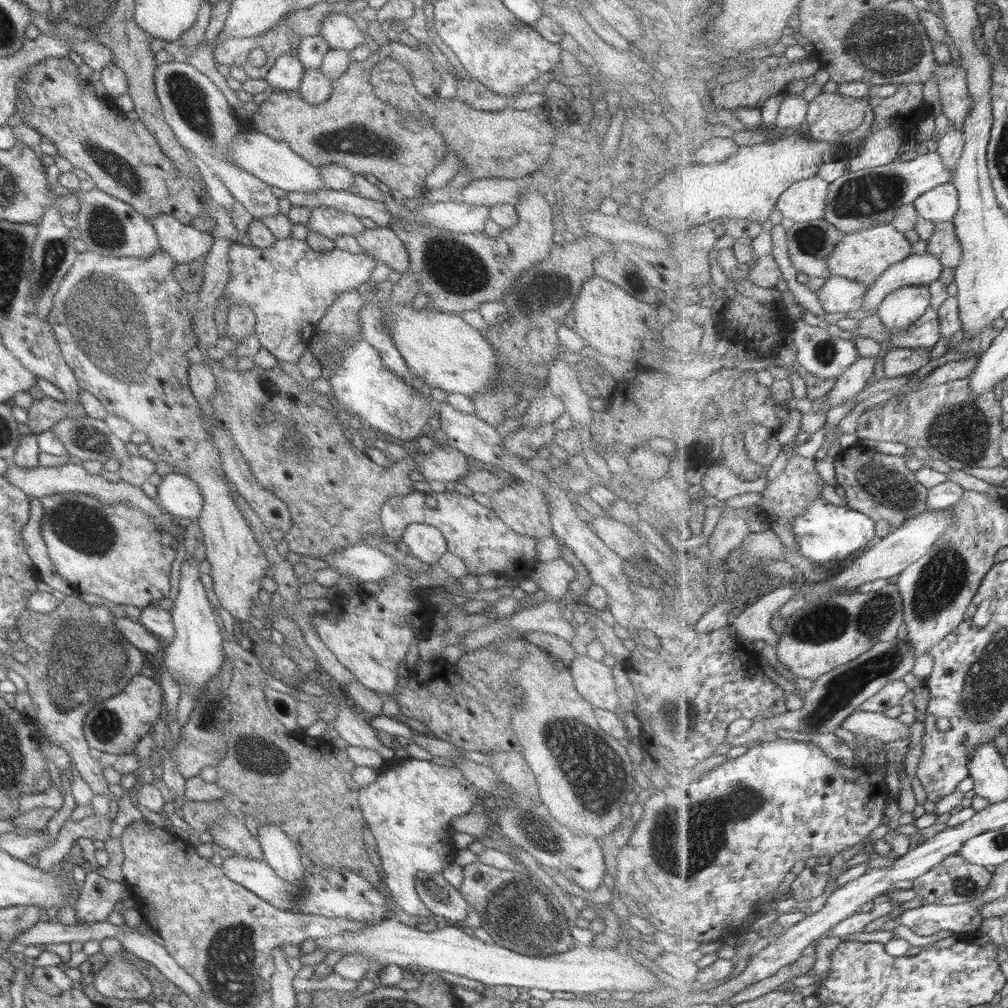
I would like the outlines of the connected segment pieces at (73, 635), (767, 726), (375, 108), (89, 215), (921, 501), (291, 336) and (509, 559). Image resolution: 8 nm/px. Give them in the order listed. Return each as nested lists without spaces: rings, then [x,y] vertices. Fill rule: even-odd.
[[[75,594],[66,595],[59,602],[58,607],[45,614],[35,613],[25,608],[17,617],[12,629],[13,638],[25,642],[25,646],[35,649],[36,656],[32,662],[18,671],[18,674],[25,680],[27,691],[32,695],[32,703],[36,708],[35,727],[42,738],[46,738],[62,748],[68,754],[71,769],[77,770],[79,778],[89,786],[93,795],[103,795],[112,803],[114,796],[108,792],[109,782],[103,777],[100,762],[89,756],[86,740],[83,734],[83,719],[88,713],[88,709],[94,704],[107,700],[119,694],[125,685],[135,675],[139,675],[142,666],[150,660],[140,650],[130,645],[119,631],[113,627],[113,609],[104,603],[90,603],[90,601],[80,601]]]
[[[906,636],[878,642],[859,658],[824,674],[816,681],[813,690],[808,692],[804,705],[799,710],[788,710],[785,714],[761,721],[754,720],[750,727],[740,735],[725,736],[723,743],[730,747],[748,747],[751,742],[755,742],[763,734],[767,734],[767,732],[777,733],[781,729],[815,734],[833,733],[837,726],[841,726],[846,718],[857,711],[866,700],[875,696],[888,682],[901,680],[905,674],[909,674],[915,666],[916,657],[918,656],[916,656],[910,642],[906,640]]]
[[[390,41],[379,46],[379,49],[370,53],[362,61],[350,61],[345,72],[331,82],[331,92],[325,102],[315,106],[303,102],[303,99],[295,90],[289,92],[275,92],[265,97],[264,101],[258,104],[257,111],[249,118],[239,120],[241,131],[256,131],[276,142],[283,142],[305,162],[311,166],[320,167],[323,165],[337,165],[346,168],[351,174],[371,174],[379,182],[383,182],[389,188],[389,195],[393,200],[399,202],[416,203],[423,196],[425,178],[433,170],[433,167],[443,158],[445,147],[443,139],[437,134],[430,122],[424,118],[414,118],[411,115],[399,114],[394,107],[381,102],[373,93],[368,76],[369,68],[375,65],[378,60],[388,56],[398,61],[406,68],[410,80],[416,91],[429,98],[436,95],[436,90],[441,83],[439,68],[428,59],[416,47],[409,47],[400,41]]]
[[[92,188],[75,196],[79,210],[73,214],[77,221],[74,236],[85,245],[86,250],[95,251],[101,256],[117,258],[149,258],[160,250],[152,224],[143,215],[135,212],[131,206],[103,191]]]
[[[860,443],[842,450],[834,462],[835,478],[844,489],[849,508],[875,520],[887,520],[892,529],[901,528],[906,520],[927,511],[930,489],[918,481],[913,470],[907,468],[906,459],[877,452]]]
[[[290,236],[277,239],[272,246],[261,249],[231,242],[228,259],[229,278],[219,297],[225,298],[227,308],[235,305],[251,308],[257,325],[254,336],[257,338],[260,349],[269,352],[276,362],[287,362],[287,364],[297,364],[303,351],[308,349],[316,324],[325,314],[331,301],[338,294],[357,289],[360,284],[371,279],[370,272],[375,264],[378,264],[363,252],[349,254],[347,251],[335,248],[327,252],[315,252],[306,245],[305,241],[293,239]]]
[[[455,491],[443,493],[430,492],[435,500],[435,506],[423,506],[423,510],[417,510],[413,500],[407,497],[389,498],[379,509],[379,514],[385,522],[389,520],[401,520],[399,524],[382,524],[382,534],[388,540],[398,540],[402,529],[408,523],[427,523],[427,526],[436,528],[445,539],[446,550],[459,557],[469,574],[477,575],[493,572],[509,577],[526,572],[536,563],[536,539],[529,538],[513,532],[507,528],[494,512],[487,507],[479,505],[471,497],[466,497]]]

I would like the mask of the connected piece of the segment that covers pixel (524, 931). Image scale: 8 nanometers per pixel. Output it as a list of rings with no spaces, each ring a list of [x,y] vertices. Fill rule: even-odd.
[[[473,862],[462,869],[463,880],[458,892],[468,906],[477,911],[483,922],[489,922],[489,926],[481,928],[491,934],[495,944],[511,952],[533,957],[563,953],[574,944],[567,930],[569,922],[565,922],[566,917],[559,907],[557,893],[546,892],[527,873],[497,870],[481,862]]]

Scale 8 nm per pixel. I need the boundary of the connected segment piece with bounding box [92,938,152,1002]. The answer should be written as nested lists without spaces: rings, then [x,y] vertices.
[[[117,939],[99,941],[99,952],[106,963],[93,975],[92,983],[101,996],[130,1002],[149,999],[150,982],[123,959],[123,948]]]

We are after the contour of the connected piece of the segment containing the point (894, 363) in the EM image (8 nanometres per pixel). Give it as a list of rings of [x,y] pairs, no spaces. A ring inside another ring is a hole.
[[[925,348],[889,349],[885,358],[884,377],[887,379],[911,375],[931,361],[931,350]]]

